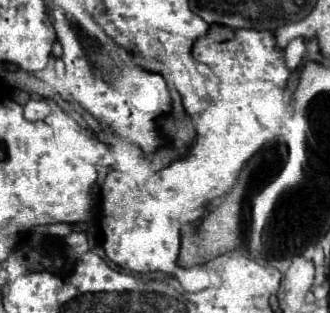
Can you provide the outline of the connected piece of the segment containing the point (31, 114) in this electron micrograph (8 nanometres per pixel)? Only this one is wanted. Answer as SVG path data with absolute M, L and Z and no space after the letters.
M32 99L24 105L24 117L28 121L38 121L38 119L46 119L46 115L50 113L50 105L46 99Z

